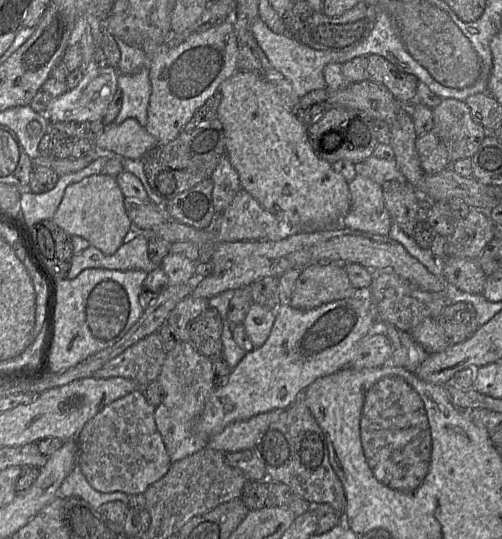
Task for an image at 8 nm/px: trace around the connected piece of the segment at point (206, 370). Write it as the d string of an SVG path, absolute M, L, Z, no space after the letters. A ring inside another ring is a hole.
M181 341L166 353L156 380L162 385L165 397L155 408L154 420L173 463L206 448L211 438L194 434L194 424L215 388L213 362L199 353L190 341Z

